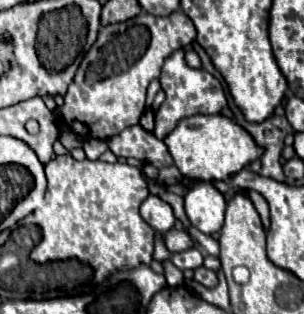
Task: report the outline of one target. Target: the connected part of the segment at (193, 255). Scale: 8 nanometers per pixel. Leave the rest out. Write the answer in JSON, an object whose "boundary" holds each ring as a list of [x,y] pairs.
{"boundary":[[[190,248],[190,250],[184,250],[184,252],[172,254],[172,258],[174,258],[174,266],[178,266],[180,270],[202,266],[202,254],[196,248]]]}

